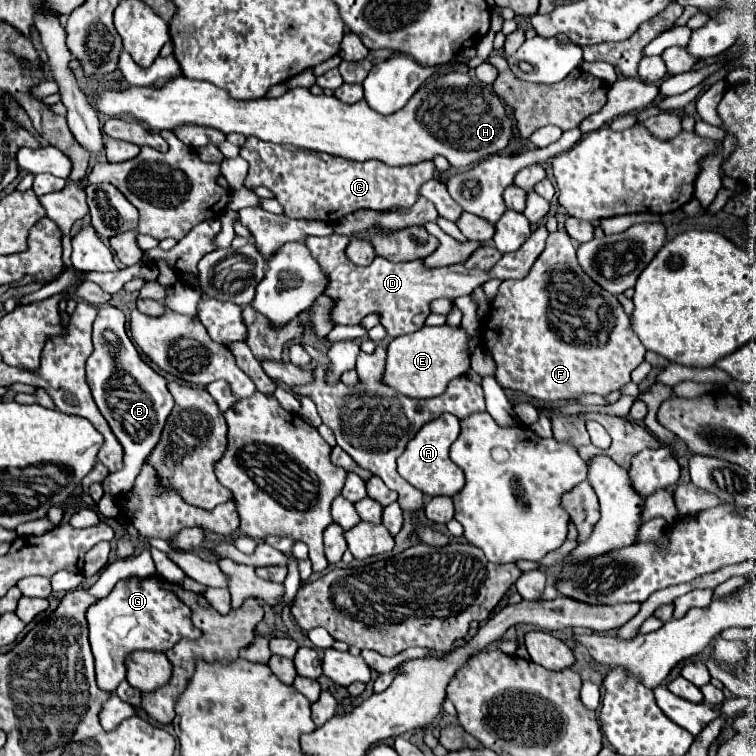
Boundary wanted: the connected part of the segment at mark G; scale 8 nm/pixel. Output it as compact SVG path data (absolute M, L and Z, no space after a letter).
M131 575L127 579L121 579L115 583L111 593L95 605L87 609L87 623L89 623L89 643L93 649L95 657L95 673L97 673L97 685L103 691L115 691L117 685L125 679L125 663L127 657L135 651L155 651L155 653L165 653L167 649L173 649L181 639L199 639L203 633L199 633L197 627L191 625L191 609L175 597L169 589L163 589L163 579L159 575L149 575L149 577L137 577Z

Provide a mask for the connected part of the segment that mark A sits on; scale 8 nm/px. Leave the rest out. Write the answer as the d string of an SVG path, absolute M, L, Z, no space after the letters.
M443 413L441 417L423 425L423 429L407 443L403 455L397 459L399 475L407 483L411 483L413 487L417 487L419 491L423 491L425 495L431 495L431 497L435 497L435 495L453 497L455 493L459 493L465 485L463 471L449 459L449 447L459 437L459 433L461 433L461 421L451 413Z

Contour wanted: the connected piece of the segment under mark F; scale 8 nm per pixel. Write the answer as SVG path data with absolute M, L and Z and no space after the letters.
M555 231L547 237L545 251L537 257L531 273L523 279L507 279L499 285L491 301L489 315L481 321L479 333L483 347L497 363L497 383L507 389L523 391L543 403L565 401L575 393L607 395L629 383L631 371L645 361L647 349L629 331L629 317L615 295L595 285L577 265L575 247L567 231Z

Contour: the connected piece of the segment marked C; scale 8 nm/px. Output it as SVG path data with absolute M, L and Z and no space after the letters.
M247 137L247 143L241 147L241 157L249 163L249 175L245 179L247 189L263 185L279 199L289 218L317 219L329 225L357 209L385 211L391 207L411 207L419 199L421 185L437 171L433 161L391 167L381 161L351 161L311 149L285 149L255 137Z

